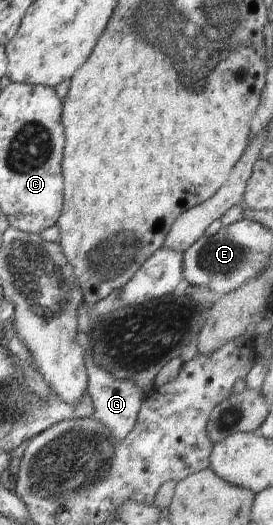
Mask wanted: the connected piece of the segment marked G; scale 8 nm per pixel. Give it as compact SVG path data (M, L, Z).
M88 363L87 376L90 379L90 386L86 393L91 397L95 414L94 419L101 421L119 439L125 438L134 429L143 399L144 390L133 383L133 381L120 381L102 371L102 367Z

